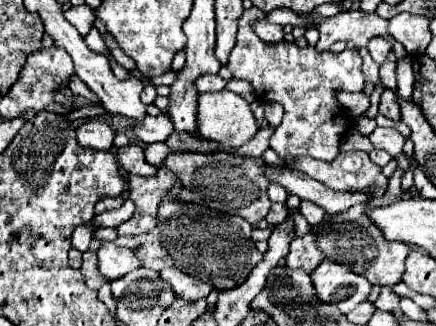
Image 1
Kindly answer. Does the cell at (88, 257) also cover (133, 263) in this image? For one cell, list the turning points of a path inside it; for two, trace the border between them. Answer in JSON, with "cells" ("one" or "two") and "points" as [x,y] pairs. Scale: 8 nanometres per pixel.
{"cells":"two","points":[[97,253],[99,272],[103,275],[104,281],[106,281],[106,283]]}

